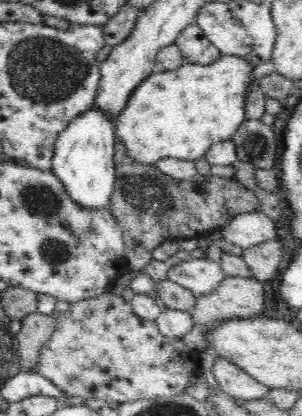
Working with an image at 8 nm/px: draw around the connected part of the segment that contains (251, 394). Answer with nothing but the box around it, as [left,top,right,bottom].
[212,360,268,400]

